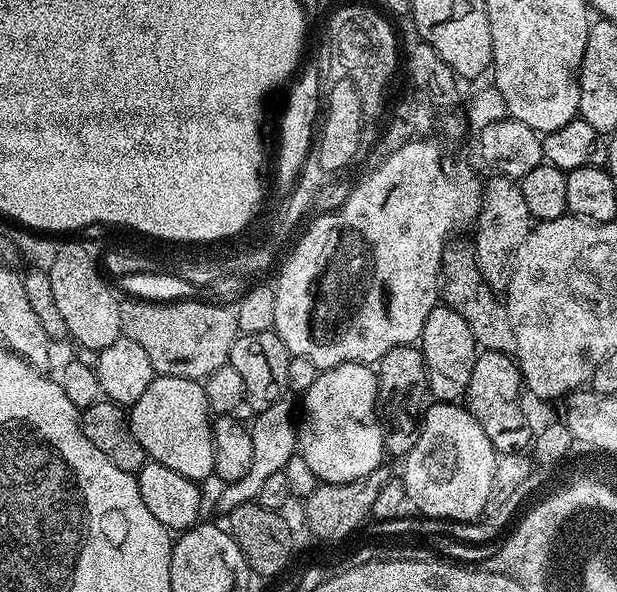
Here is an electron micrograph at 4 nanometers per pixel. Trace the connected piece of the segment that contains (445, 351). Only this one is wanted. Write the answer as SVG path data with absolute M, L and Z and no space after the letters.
M445 303L437 304L429 311L429 319L425 319L425 327L417 342L423 354L423 362L427 368L426 388L436 402L458 402L466 398L469 379L473 376L473 363L481 352L473 339L473 331L469 331L469 323L457 315Z

